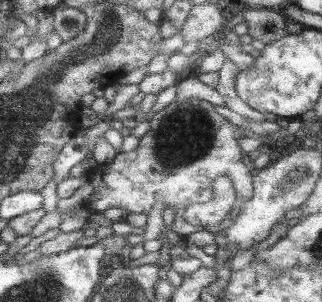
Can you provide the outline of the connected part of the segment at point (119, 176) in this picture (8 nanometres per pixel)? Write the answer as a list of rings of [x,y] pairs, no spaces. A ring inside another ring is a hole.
[[[192,97],[187,100],[175,100],[160,113],[149,119],[150,131],[141,139],[140,148],[136,151],[118,153],[115,160],[106,166],[103,175],[92,175],[92,183],[95,191],[89,199],[90,207],[96,212],[108,211],[119,207],[130,213],[148,214],[158,201],[165,206],[173,206],[176,209],[176,220],[172,225],[173,231],[187,237],[201,230],[197,225],[186,221],[186,211],[194,203],[208,203],[214,199],[215,181],[218,177],[230,176],[239,189],[239,203],[237,209],[226,220],[224,227],[230,229],[236,225],[236,220],[242,215],[243,207],[255,196],[256,171],[245,161],[244,152],[238,143],[238,139],[244,138],[240,129],[232,125],[224,115],[218,113],[218,109],[212,103]]]

